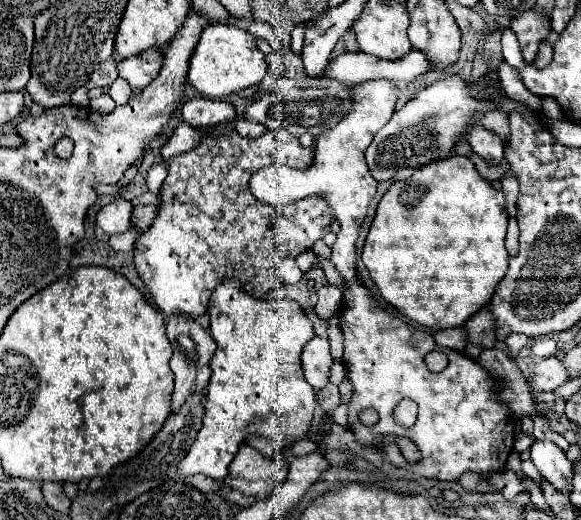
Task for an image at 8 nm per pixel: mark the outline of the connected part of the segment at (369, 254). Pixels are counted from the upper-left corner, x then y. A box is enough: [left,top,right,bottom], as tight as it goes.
[361,155,507,329]

